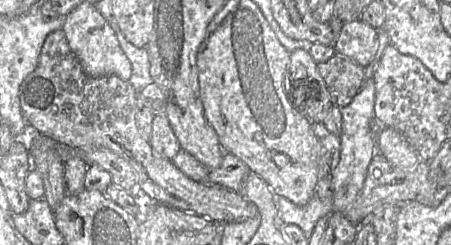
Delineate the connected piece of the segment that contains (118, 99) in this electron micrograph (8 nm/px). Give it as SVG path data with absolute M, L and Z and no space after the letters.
M63 29L51 32L45 39L38 64L22 82L19 100L23 116L34 132L39 132L67 146L90 150L107 148L125 159L137 176L138 192L147 202L167 205L171 208L208 218L214 223L241 222L259 215L257 207L240 192L221 186L195 182L185 176L171 160L156 155L150 143L142 138L136 124L136 90L128 81L117 76L91 77L87 75L72 52Z

